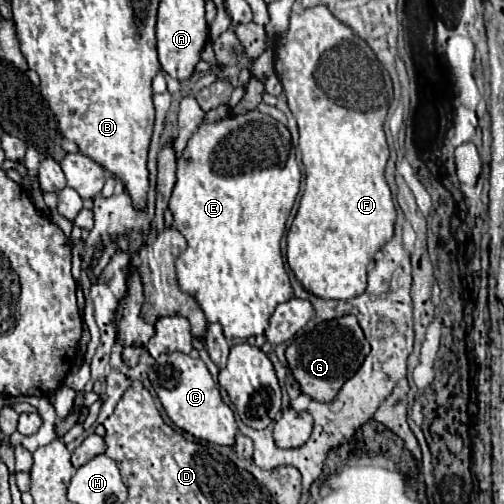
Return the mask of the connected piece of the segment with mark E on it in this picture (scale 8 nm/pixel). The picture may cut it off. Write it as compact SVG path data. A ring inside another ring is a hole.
M250 111L244 115L232 115L226 119L220 119L216 123L204 123L188 141L182 159L178 161L178 171L176 171L176 185L170 197L170 211L174 215L174 227L186 237L188 247L184 253L180 253L180 257L176 259L176 273L178 273L178 283L180 289L184 293L190 293L192 297L196 297L196 301L200 303L202 311L206 313L206 319L210 323L220 323L224 329L226 339L248 339L248 337L256 337L256 335L264 335L264 331L268 329L268 319L272 317L272 311L276 309L278 303L288 301L292 297L292 285L290 285L290 277L286 273L284 267L284 259L282 259L282 251L280 251L280 241L282 235L286 231L286 221L290 217L290 211L294 207L296 195L300 191L300 169L298 163L294 159L294 163L290 163L290 155L292 155L292 139L290 139L290 131L278 123L276 119L272 119L270 115L262 115L260 111Z

